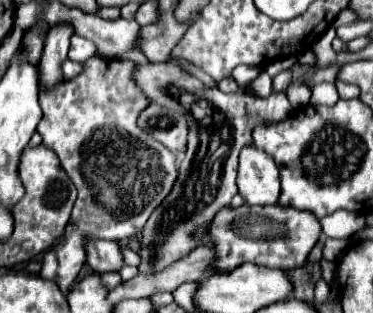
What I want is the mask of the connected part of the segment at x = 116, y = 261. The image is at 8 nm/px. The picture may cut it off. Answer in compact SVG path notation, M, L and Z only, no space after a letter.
M88 241L88 265L98 273L120 273L126 265L120 243L116 241Z

